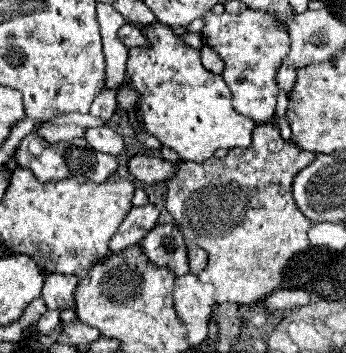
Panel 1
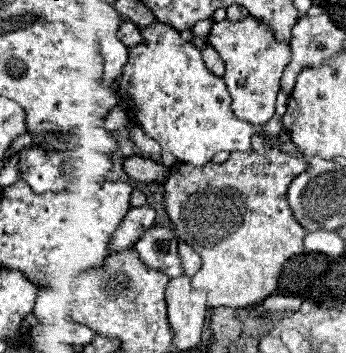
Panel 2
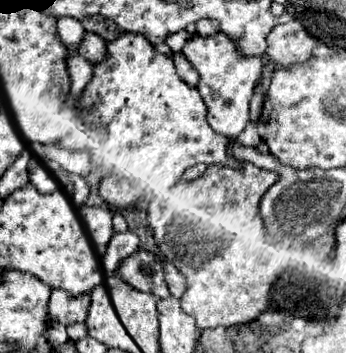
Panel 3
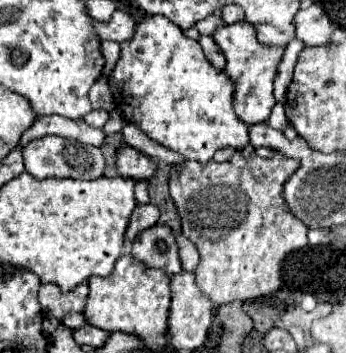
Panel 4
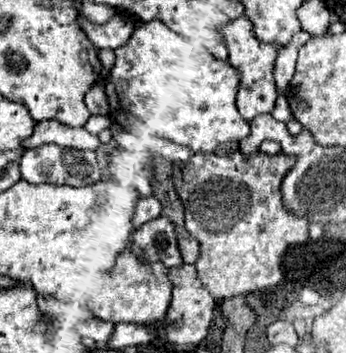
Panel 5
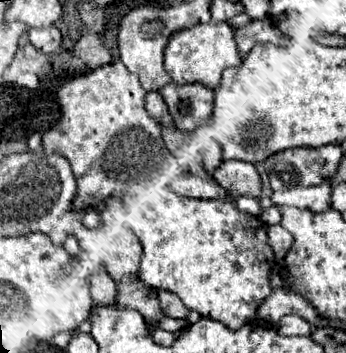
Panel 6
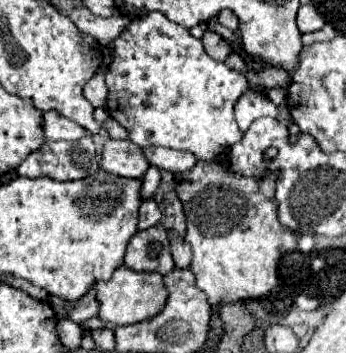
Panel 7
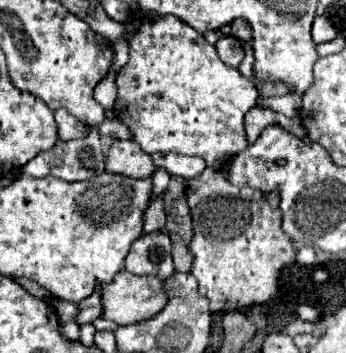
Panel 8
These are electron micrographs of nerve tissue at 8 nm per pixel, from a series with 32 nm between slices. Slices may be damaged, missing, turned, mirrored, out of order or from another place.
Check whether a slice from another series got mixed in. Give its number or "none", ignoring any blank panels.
none

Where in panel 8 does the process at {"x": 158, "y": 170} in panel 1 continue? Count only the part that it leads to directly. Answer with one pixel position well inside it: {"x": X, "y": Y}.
{"x": 125, "y": 157}

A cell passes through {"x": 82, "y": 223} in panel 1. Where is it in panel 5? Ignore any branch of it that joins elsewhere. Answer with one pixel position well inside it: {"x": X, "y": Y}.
{"x": 59, "y": 239}

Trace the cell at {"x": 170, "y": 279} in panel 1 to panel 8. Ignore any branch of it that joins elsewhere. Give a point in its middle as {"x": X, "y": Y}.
{"x": 130, "y": 299}

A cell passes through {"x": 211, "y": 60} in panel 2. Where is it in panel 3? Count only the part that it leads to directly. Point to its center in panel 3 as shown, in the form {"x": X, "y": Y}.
{"x": 191, "y": 77}

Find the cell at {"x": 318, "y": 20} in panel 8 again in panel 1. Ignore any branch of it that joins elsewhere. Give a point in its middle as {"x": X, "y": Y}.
{"x": 316, "y": 36}

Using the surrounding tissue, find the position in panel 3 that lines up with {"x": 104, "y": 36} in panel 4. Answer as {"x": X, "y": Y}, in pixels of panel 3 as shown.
{"x": 71, "y": 55}

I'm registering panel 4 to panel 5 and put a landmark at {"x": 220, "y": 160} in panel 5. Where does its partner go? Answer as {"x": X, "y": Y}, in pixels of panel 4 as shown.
{"x": 218, "y": 167}

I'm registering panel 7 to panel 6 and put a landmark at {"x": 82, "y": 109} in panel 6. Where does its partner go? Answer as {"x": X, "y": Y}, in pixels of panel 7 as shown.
{"x": 257, "y": 265}

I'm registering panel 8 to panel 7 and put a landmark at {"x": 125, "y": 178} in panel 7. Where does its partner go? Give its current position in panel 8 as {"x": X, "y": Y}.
{"x": 132, "y": 181}

